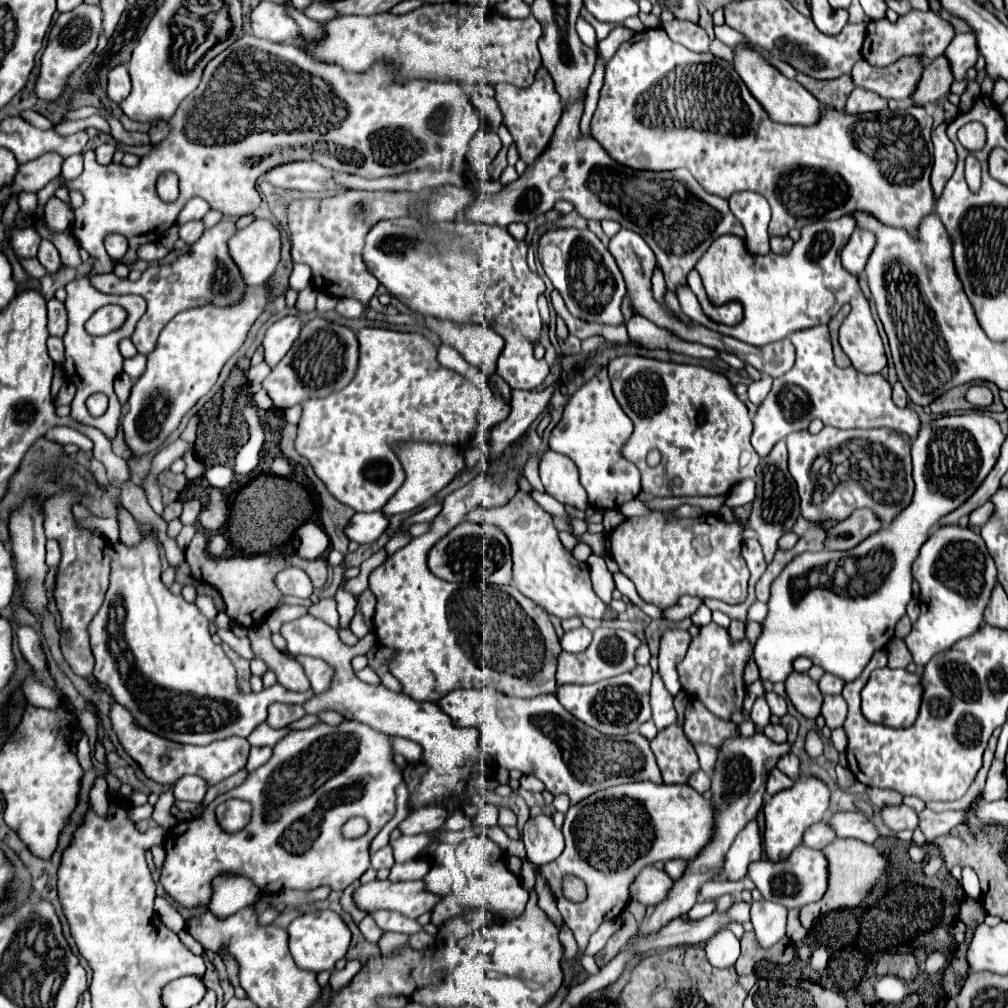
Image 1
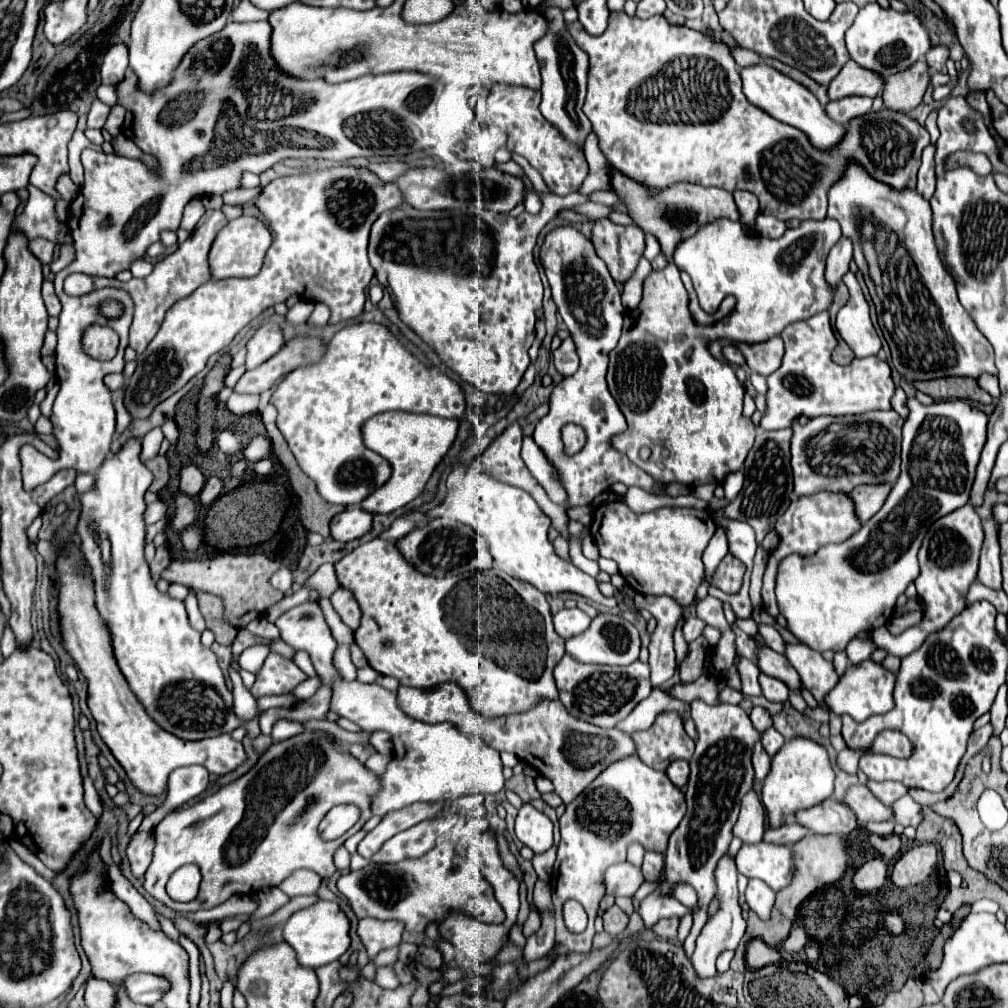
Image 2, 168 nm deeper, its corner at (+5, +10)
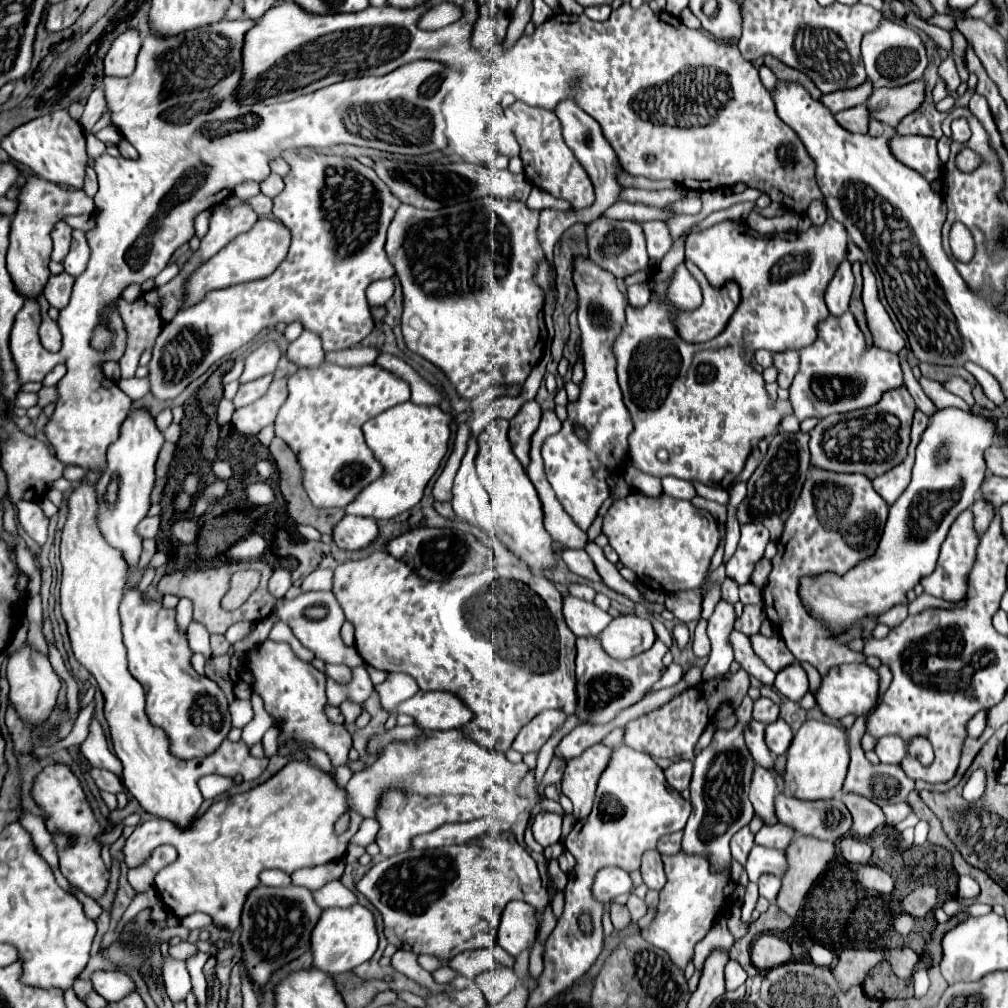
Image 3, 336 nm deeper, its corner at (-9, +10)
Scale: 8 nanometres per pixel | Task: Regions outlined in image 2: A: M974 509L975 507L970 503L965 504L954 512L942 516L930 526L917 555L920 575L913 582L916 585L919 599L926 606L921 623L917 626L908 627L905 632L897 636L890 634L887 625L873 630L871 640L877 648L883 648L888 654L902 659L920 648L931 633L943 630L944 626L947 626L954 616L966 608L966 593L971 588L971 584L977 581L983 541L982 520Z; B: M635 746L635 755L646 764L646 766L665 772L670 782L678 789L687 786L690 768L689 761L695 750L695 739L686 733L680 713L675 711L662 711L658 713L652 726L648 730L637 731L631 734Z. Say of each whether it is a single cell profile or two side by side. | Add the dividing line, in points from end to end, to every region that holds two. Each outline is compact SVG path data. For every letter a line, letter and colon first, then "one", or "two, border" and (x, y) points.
A: one
B: two, border (688, 761), (679, 758), (673, 761), (665, 771)

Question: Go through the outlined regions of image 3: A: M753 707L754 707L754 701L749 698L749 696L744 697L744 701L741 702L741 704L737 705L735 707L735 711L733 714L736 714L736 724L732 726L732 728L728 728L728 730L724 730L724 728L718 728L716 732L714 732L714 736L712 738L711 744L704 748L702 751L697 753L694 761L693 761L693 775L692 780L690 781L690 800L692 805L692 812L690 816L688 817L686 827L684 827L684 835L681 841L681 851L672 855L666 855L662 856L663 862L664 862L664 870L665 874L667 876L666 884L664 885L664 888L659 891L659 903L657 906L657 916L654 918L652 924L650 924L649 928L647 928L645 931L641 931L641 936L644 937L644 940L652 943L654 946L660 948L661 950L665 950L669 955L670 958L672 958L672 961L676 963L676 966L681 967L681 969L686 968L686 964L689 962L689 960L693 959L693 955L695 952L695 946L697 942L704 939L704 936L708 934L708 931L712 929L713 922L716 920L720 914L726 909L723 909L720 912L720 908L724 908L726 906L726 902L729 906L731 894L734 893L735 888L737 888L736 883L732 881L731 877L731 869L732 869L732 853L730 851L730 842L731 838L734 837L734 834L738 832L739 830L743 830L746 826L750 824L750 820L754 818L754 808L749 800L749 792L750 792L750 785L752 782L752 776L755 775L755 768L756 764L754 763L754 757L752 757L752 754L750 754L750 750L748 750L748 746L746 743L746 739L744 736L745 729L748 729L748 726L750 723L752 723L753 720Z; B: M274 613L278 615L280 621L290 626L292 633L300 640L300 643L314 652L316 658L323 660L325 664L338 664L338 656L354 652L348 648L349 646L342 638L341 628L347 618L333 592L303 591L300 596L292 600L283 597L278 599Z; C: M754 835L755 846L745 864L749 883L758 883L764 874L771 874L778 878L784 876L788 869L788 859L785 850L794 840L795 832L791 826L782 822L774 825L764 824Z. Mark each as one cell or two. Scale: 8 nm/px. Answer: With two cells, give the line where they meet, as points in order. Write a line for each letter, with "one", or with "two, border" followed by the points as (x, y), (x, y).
A: two, border (681, 851), (689, 854), (703, 855), (707, 859), (712, 872), (730, 871)
B: one
C: two, border (755, 844), (775, 847), (784, 851)

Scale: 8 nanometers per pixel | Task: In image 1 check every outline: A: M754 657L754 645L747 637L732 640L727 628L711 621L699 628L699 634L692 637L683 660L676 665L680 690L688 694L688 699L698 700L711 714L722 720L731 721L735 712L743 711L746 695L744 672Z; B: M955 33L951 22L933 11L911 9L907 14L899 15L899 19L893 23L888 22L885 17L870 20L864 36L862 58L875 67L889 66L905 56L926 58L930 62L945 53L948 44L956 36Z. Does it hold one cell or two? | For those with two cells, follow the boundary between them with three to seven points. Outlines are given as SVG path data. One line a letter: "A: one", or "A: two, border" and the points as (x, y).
A: one
B: one

